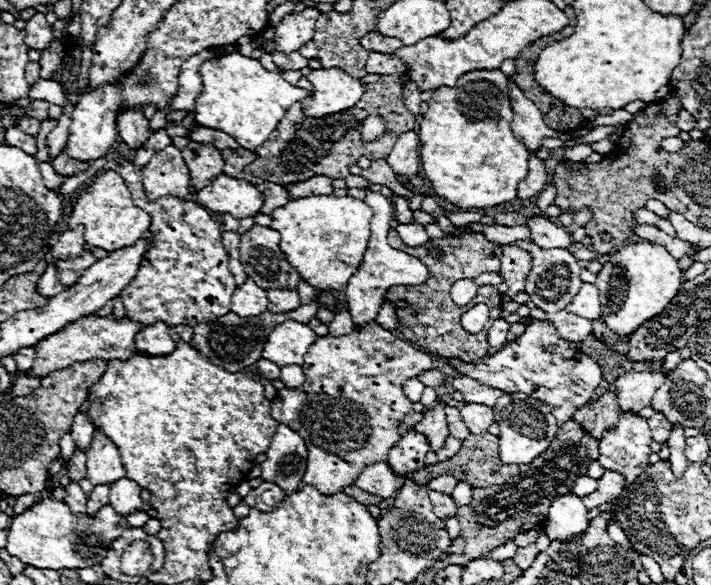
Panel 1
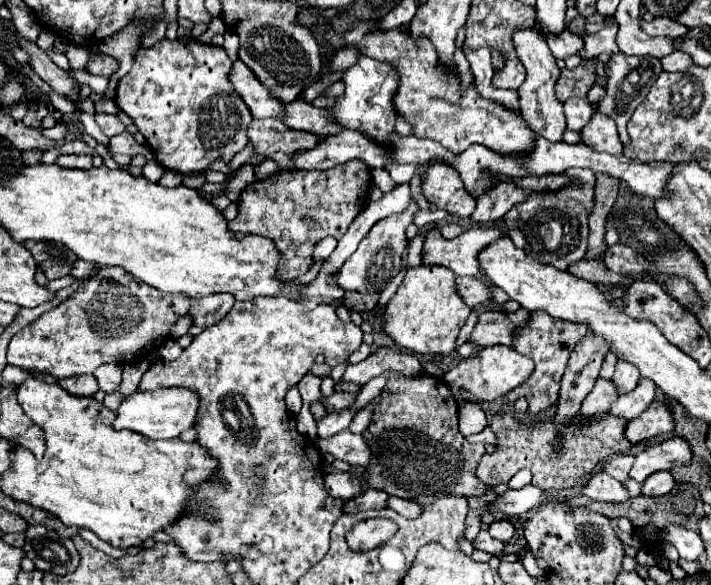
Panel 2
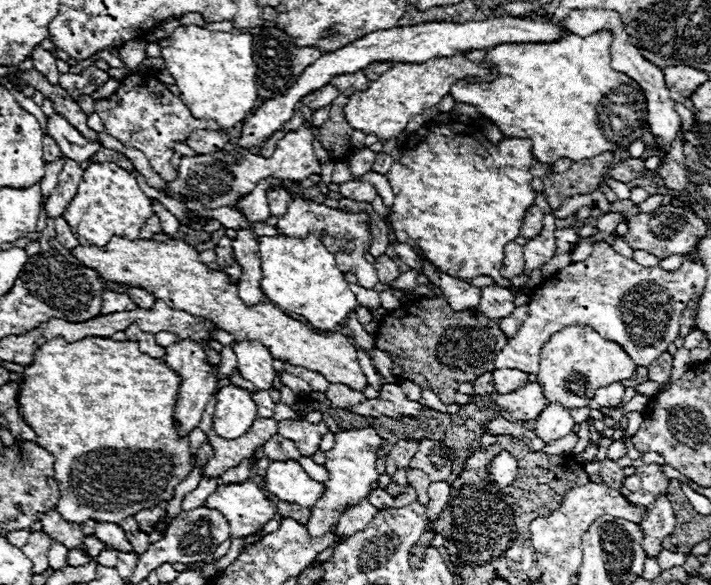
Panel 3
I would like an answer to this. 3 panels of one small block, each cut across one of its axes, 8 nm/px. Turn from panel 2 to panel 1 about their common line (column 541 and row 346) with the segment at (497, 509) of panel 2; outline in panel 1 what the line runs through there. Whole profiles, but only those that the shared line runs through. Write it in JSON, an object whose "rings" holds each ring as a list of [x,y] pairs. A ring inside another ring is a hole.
{"rings":[[[498,318],[492,322],[490,330],[488,330],[488,344],[492,350],[500,350],[506,344],[506,334],[508,334],[510,324],[504,322],[504,318]]]}

